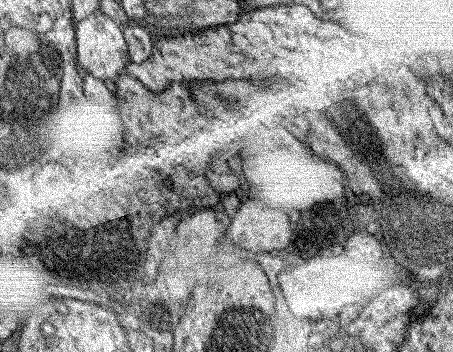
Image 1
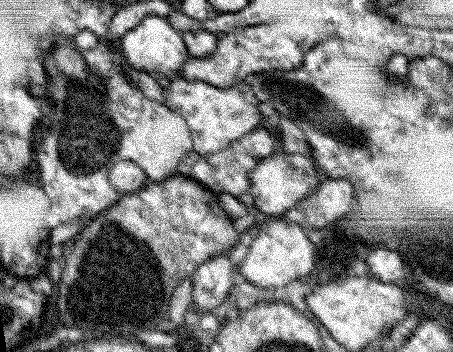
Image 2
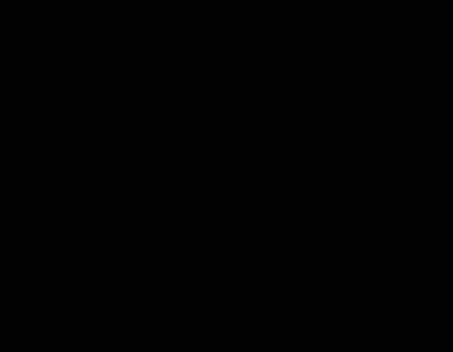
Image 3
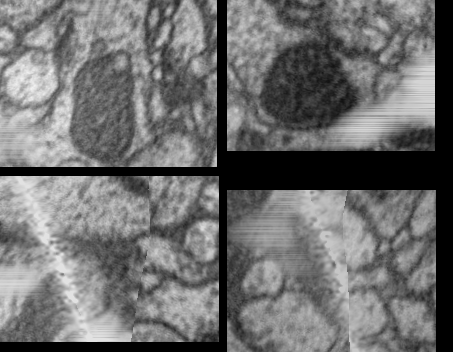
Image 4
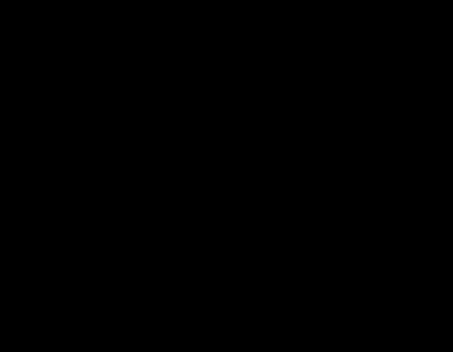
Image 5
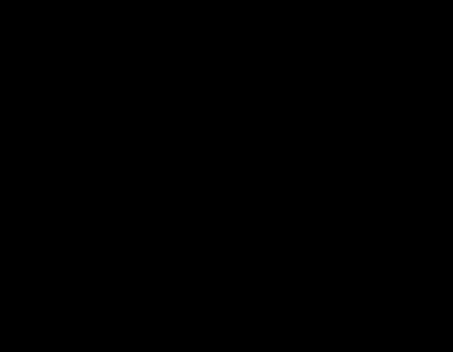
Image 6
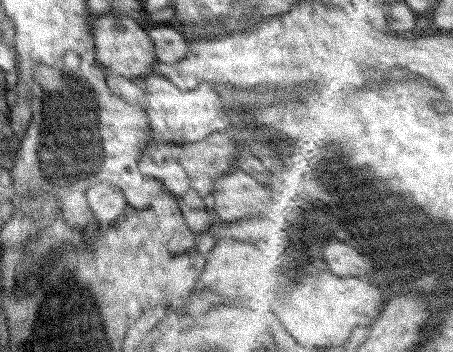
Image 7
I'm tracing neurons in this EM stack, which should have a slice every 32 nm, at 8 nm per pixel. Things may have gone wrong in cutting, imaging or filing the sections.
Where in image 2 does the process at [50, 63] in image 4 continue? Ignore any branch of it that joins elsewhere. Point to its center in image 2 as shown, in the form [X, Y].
[154, 45]

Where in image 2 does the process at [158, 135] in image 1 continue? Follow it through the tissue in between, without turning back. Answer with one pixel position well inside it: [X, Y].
[215, 117]

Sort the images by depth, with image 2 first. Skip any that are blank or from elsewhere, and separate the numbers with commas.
2, 1, 7, 4

